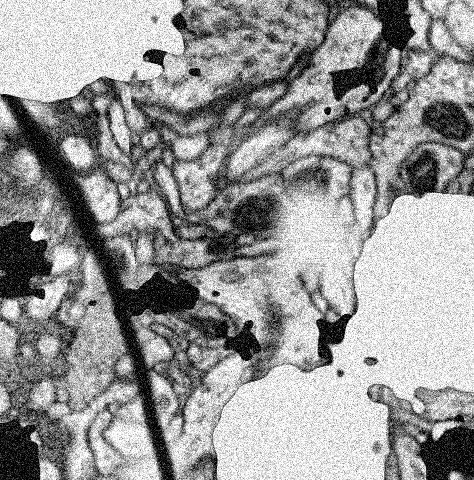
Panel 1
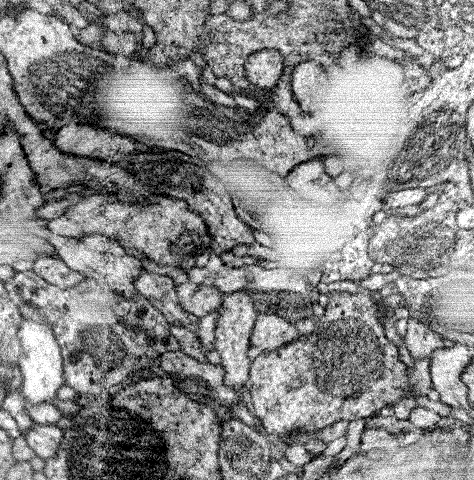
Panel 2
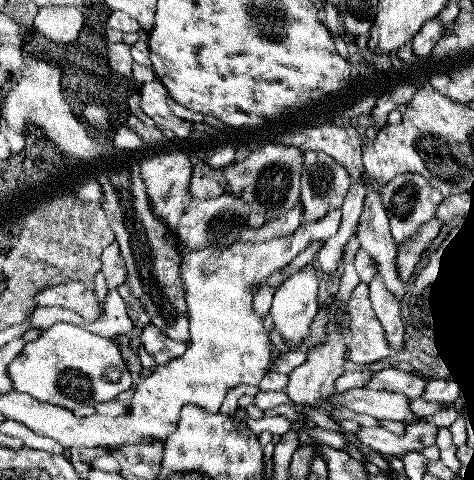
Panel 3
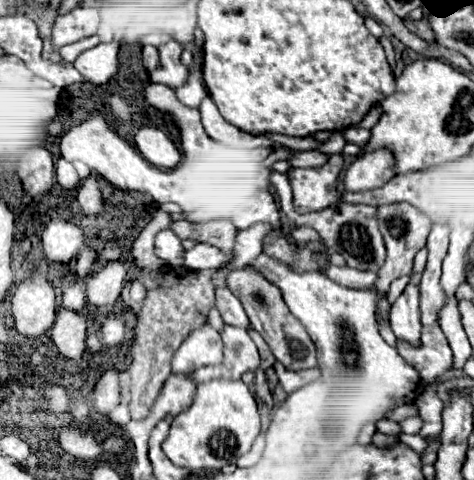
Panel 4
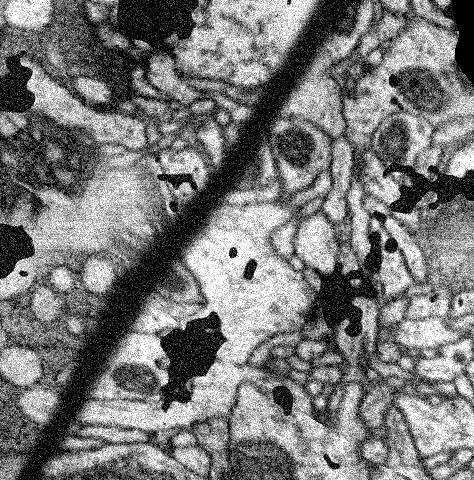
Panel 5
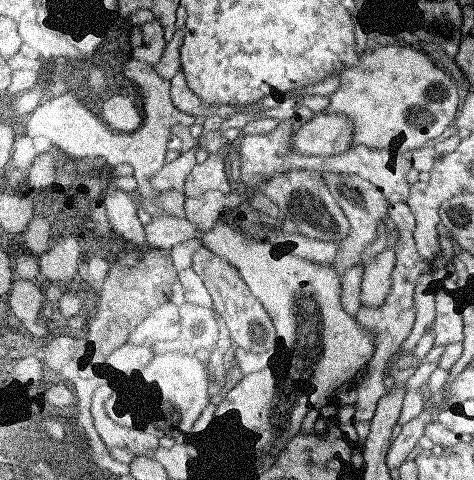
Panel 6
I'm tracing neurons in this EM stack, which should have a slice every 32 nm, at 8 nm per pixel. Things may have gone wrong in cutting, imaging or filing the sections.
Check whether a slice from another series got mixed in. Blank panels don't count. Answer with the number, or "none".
2

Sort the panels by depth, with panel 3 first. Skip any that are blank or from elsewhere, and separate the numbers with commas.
3, 5, 1, 4, 6

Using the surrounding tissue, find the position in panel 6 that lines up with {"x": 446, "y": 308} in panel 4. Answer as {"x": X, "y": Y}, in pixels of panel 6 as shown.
{"x": 421, "y": 276}

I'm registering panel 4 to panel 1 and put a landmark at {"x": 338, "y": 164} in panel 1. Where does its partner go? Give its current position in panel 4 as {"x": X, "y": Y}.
{"x": 423, "y": 217}

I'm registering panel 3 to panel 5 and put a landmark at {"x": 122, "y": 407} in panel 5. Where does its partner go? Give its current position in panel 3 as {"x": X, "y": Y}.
{"x": 52, "y": 412}

